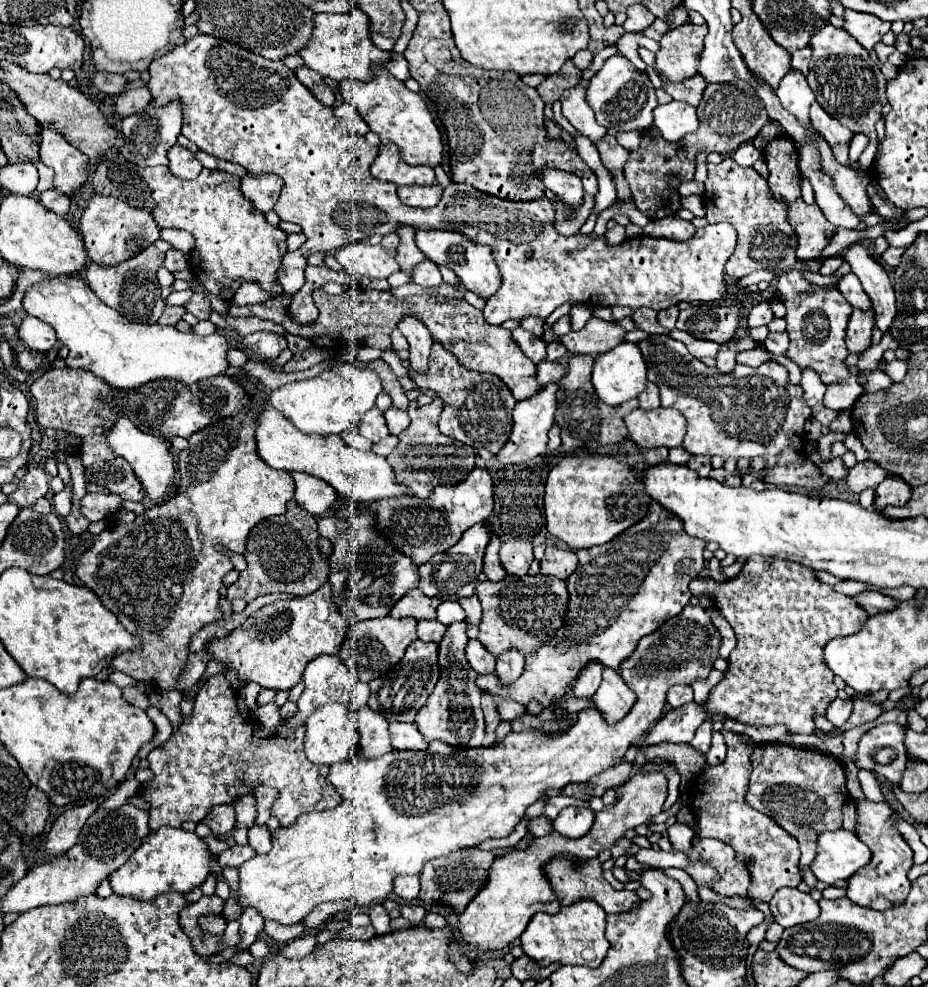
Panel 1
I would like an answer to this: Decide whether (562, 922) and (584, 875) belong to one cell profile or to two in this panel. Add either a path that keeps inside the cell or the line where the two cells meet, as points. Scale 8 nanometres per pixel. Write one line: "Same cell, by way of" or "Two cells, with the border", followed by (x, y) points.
Two cells, with the border (562, 906), (569, 906), (583, 899), (590, 899), (595, 901), (608, 914)

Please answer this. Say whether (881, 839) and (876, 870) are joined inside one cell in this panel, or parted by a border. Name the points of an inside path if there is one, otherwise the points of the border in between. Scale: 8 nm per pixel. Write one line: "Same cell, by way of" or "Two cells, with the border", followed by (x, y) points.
Same cell, by way of (885, 865)

